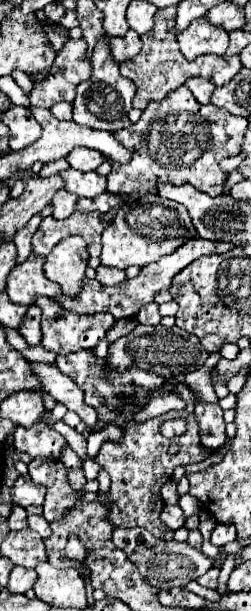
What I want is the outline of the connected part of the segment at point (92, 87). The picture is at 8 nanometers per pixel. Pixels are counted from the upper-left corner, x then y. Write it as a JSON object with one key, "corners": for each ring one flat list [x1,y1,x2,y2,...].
{"corners":[[106,38,100,40,94,48,92,54,92,76,90,80,82,82,76,90,76,100,74,100,74,120,82,126,90,126,96,130,122,130,132,126,128,112,132,110,132,98,136,94,136,86,132,80,124,78,118,72,118,64,110,58,108,52,108,42]]}

